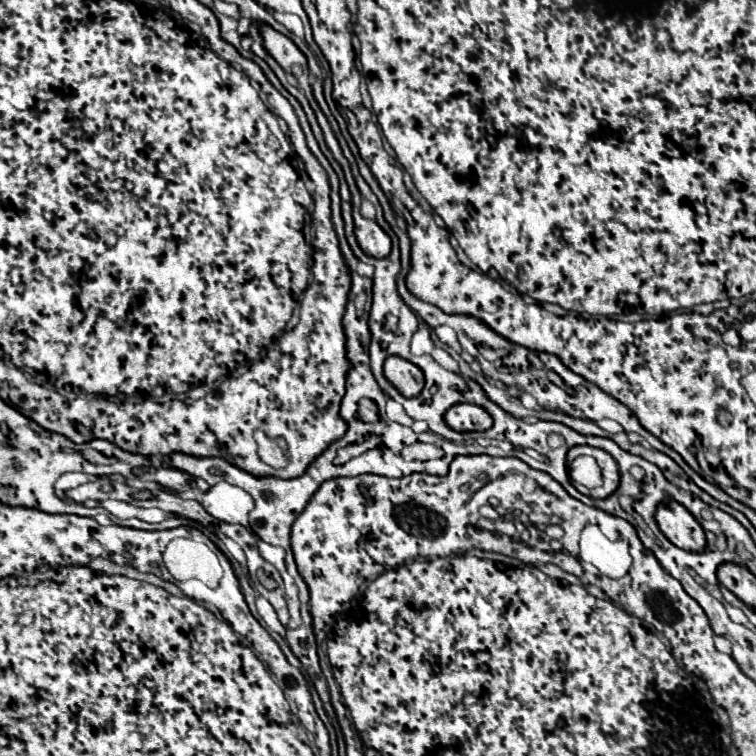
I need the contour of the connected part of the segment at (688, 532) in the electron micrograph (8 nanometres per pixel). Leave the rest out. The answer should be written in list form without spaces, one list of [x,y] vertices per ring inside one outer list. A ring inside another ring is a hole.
[[[678,502],[660,504],[656,510],[656,522],[662,534],[678,548],[690,552],[702,552],[706,548],[706,536],[696,518]]]

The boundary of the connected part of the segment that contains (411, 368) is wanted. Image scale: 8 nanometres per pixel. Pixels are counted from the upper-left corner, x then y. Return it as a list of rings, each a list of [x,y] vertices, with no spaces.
[[[388,356],[386,358],[384,376],[406,398],[414,398],[422,392],[422,386],[424,386],[422,370],[400,356]]]

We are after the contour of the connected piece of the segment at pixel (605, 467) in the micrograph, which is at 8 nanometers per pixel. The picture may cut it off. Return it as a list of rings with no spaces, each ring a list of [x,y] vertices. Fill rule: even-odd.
[[[574,446],[574,448],[570,448],[570,452],[568,452],[568,462],[574,460],[574,458],[578,458],[578,456],[582,456],[582,454],[588,454],[588,456],[594,456],[594,458],[596,458],[596,462],[598,462],[598,466],[600,466],[600,470],[602,470],[602,476],[604,476],[604,484],[602,484],[600,488],[592,488],[592,490],[590,490],[590,488],[586,488],[586,486],[582,486],[582,484],[572,482],[574,488],[576,488],[578,492],[590,496],[590,498],[608,498],[610,494],[614,494],[614,490],[618,490],[618,486],[620,486],[620,472],[618,472],[616,460],[614,460],[608,452],[604,452],[604,450],[600,450],[600,448]]]

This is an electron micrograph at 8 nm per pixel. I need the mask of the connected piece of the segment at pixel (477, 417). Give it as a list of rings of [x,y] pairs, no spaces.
[[[454,404],[452,408],[448,408],[444,420],[458,432],[488,430],[492,426],[492,416],[476,404]]]

